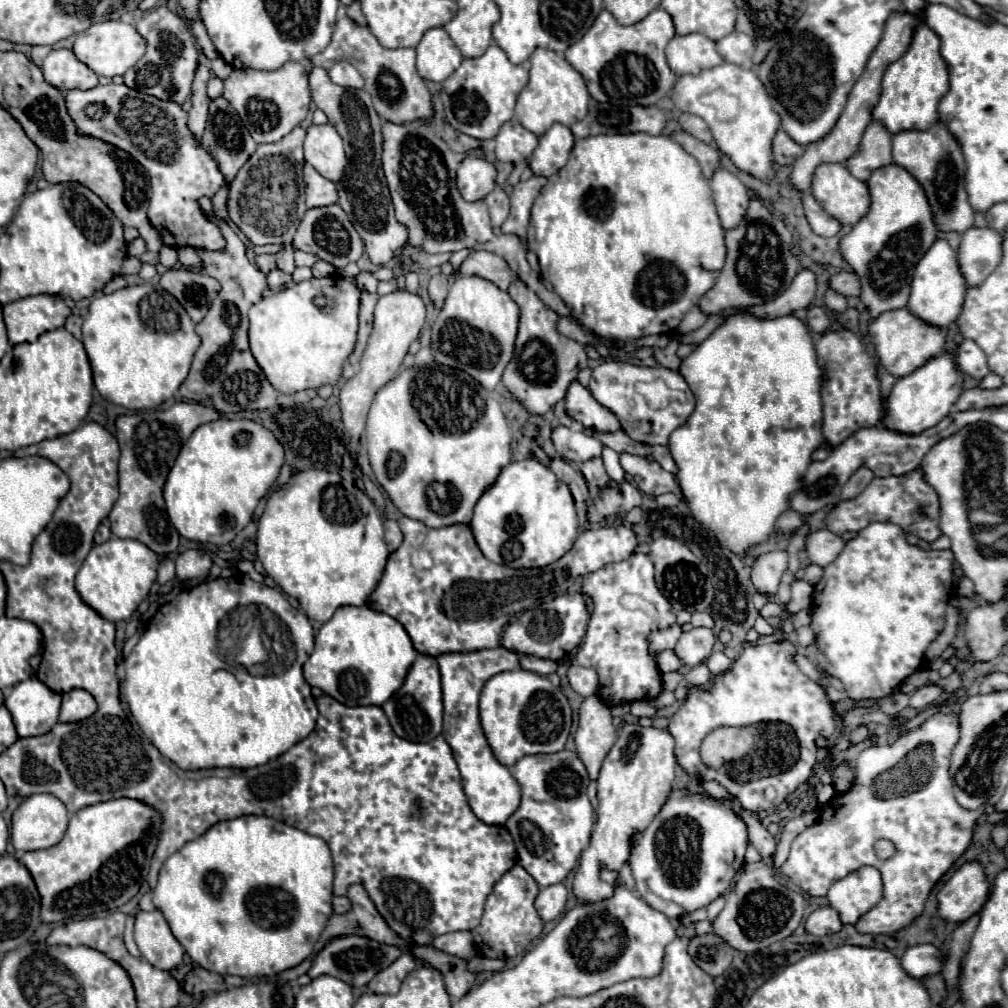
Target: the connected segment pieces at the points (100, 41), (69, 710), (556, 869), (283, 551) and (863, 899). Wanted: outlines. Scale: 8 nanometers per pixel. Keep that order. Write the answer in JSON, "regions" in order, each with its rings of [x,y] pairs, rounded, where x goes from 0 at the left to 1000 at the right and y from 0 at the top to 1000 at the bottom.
{"regions":[[[[106,20],[100,24],[90,24],[84,32],[76,34],[72,52],[76,60],[86,63],[96,75],[116,75],[124,73],[144,52],[144,40],[130,24],[122,24],[118,20]]],[[[70,685],[63,688],[59,716],[78,716],[94,708],[96,696],[86,685]]],[[[566,744],[551,746],[547,750],[521,750],[519,754],[515,754],[505,762],[511,774],[513,774],[513,762],[515,762],[515,780],[517,780],[517,800],[509,810],[505,810],[501,819],[511,833],[515,857],[531,871],[535,879],[541,881],[541,879],[559,875],[559,871],[563,871],[563,867],[572,859],[576,845],[584,837],[586,823],[590,817],[590,804],[582,790],[584,770],[574,750]]],[[[305,466],[305,468],[295,468],[287,474],[287,478],[277,486],[273,488],[267,496],[265,496],[265,502],[263,502],[263,508],[257,516],[257,526],[254,528],[254,553],[257,554],[257,558],[261,560],[261,565],[267,573],[271,573],[289,593],[293,593],[301,605],[305,605],[305,611],[313,617],[324,617],[330,607],[336,603],[336,601],[360,601],[362,597],[365,597],[366,589],[372,585],[374,577],[378,575],[378,569],[380,569],[380,563],[382,563],[382,558],[384,558],[384,552],[386,552],[386,546],[382,540],[362,540],[362,518],[364,518],[364,508],[360,512],[356,512],[356,520],[326,520],[326,516],[322,514],[320,506],[318,506],[318,500],[320,500],[320,484],[324,484],[324,480],[330,480],[330,470],[322,468],[322,466]]],[[[856,859],[830,873],[822,885],[822,897],[832,905],[836,917],[848,917],[876,889],[874,867],[866,859]]]]}

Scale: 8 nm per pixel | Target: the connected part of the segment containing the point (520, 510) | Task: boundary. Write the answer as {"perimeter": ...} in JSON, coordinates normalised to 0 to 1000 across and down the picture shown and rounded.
{"perimeter":[[[517,456],[507,458],[497,466],[493,476],[477,490],[477,494],[471,500],[469,516],[467,516],[469,532],[481,550],[483,556],[491,560],[501,560],[505,563],[539,563],[555,556],[561,548],[566,546],[572,530],[574,530],[574,516],[568,500],[568,492],[543,462],[539,462],[535,456]]]}

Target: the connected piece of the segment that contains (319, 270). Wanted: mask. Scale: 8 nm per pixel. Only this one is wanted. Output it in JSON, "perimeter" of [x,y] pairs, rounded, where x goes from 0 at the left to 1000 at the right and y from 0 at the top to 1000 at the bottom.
{"perimeter":[[[314,258],[309,264],[309,268],[311,268],[311,274],[313,276],[320,276],[320,274],[330,274],[332,272],[332,264],[326,262],[326,260],[320,260],[320,258]]]}

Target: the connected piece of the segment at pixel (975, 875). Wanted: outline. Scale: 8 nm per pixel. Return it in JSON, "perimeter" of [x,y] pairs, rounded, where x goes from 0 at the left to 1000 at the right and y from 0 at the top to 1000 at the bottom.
{"perimeter":[[[971,855],[955,857],[930,887],[930,907],[938,915],[957,915],[981,889],[981,875]]]}

